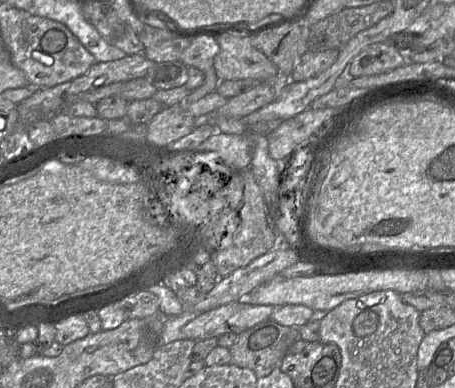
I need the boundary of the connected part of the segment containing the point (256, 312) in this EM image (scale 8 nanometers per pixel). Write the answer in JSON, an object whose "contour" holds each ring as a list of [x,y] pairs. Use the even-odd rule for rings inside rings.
{"contour":[[[231,302],[198,314],[182,328],[182,337],[199,341],[217,338],[226,333],[238,335],[263,321],[270,320],[274,310],[275,307],[270,305]]]}

